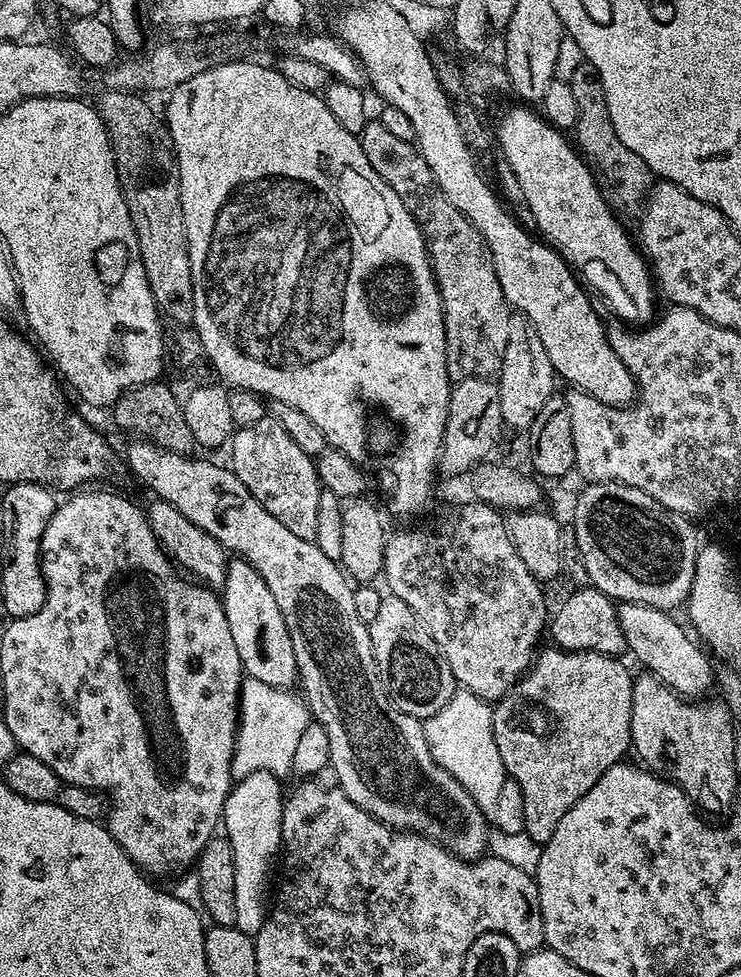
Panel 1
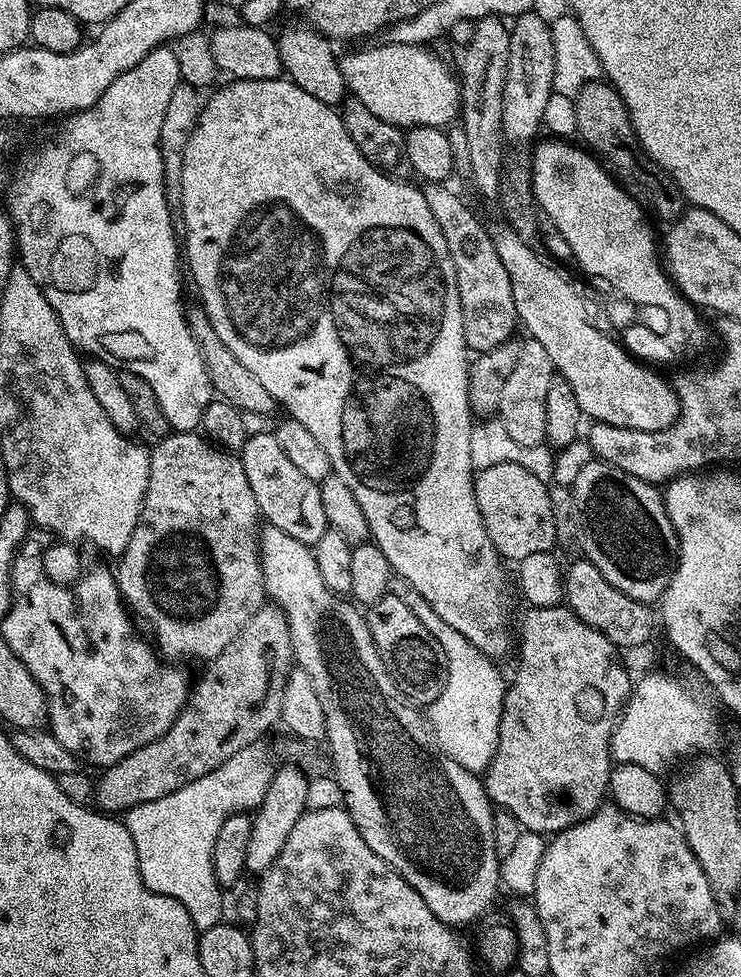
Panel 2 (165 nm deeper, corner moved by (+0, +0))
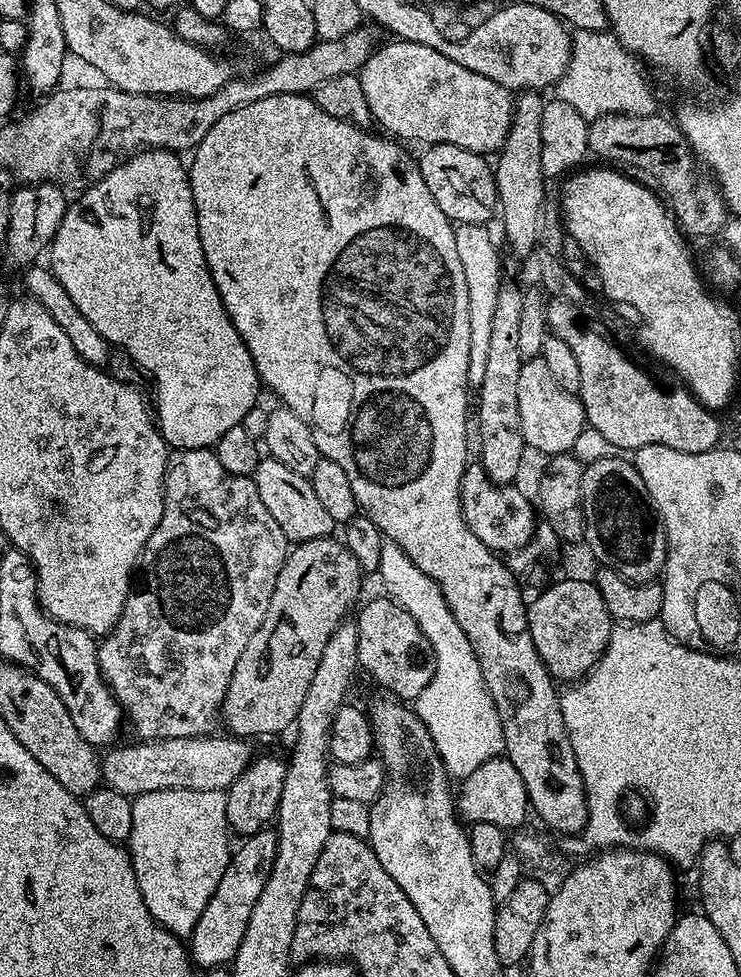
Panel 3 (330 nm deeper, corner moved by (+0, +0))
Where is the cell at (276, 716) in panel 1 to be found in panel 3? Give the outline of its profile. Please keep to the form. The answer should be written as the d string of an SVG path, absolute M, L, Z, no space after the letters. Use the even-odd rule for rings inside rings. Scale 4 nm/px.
M154 790L150 794L142 794L132 800L134 826L130 837L130 855L134 866L134 874L138 878L138 890L142 894L142 902L146 902L146 910L150 910L150 914L155 918L157 924L161 924L165 930L173 932L181 938L191 937L198 918L202 918L202 910L206 910L206 902L210 902L218 882L222 882L222 874L226 874L226 866L230 855L230 847L228 848L230 829L226 818L227 797L227 791L219 792L218 790Z

